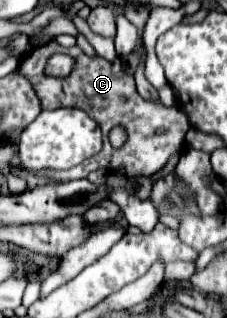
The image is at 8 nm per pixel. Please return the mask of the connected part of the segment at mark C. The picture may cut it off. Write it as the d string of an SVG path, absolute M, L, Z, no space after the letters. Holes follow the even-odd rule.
M50 41L48 45L36 47L26 59L22 59L18 69L20 69L20 73L26 73L26 77L32 81L32 85L42 101L42 109L80 107L100 123L100 129L104 133L104 149L96 157L90 157L88 161L80 163L78 167L72 167L70 171L40 173L40 177L46 177L52 181L72 181L72 179L84 179L94 169L118 169L120 165L126 167L126 173L158 173L160 169L166 167L166 163L170 161L172 155L176 155L184 149L184 133L190 127L184 113L180 113L176 107L154 105L146 99L142 99L136 93L134 77L128 77L124 73L120 59L116 63L108 63L102 57L90 59L84 55L84 51L80 47L64 49L56 41ZM54 53L70 55L76 61L74 69L68 77L58 79L58 77L48 77L44 73L44 67L46 67L50 55L54 55ZM138 113L146 113L146 115L138 115ZM116 125L122 125L126 129L126 135L128 135L122 149L112 147L110 139L108 139L110 131ZM158 127L166 127L166 133L158 135L156 133Z

